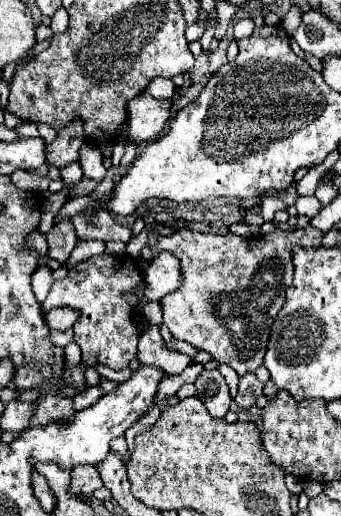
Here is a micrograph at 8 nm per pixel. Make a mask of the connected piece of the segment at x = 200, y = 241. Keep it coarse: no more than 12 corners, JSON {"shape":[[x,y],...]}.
{"shape":[[307,226],[179,230],[163,324],[239,376],[263,364]]}

